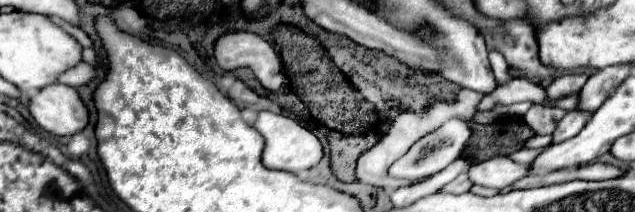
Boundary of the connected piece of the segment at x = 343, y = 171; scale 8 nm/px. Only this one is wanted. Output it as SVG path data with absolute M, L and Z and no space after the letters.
M332 131L328 135L330 155L332 155L332 173L340 181L358 181L356 179L356 161L358 153L352 153L352 135L342 135Z

